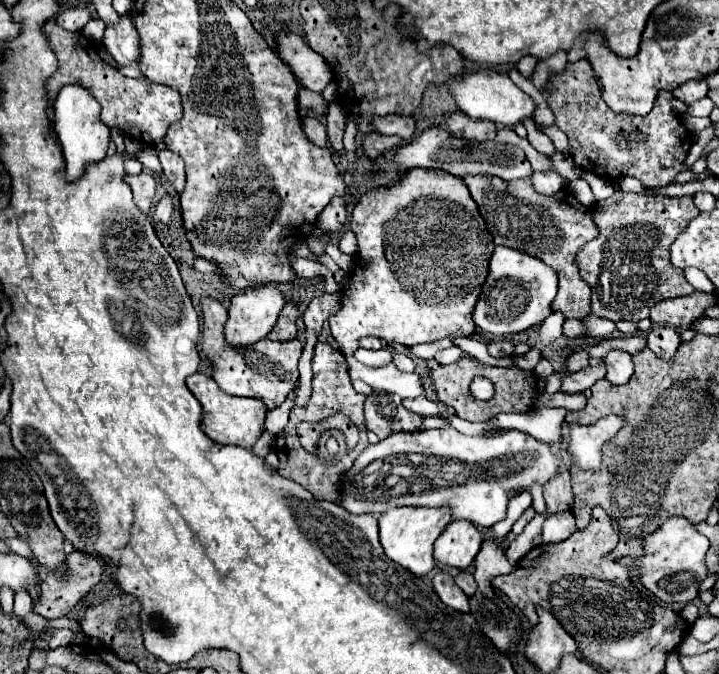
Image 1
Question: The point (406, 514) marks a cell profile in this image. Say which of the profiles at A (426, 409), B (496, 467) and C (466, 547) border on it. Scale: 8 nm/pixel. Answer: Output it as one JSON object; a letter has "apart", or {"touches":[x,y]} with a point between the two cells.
{"A":"apart","B":{"touches":[420,505]},"C":{"touches":[438,537]}}

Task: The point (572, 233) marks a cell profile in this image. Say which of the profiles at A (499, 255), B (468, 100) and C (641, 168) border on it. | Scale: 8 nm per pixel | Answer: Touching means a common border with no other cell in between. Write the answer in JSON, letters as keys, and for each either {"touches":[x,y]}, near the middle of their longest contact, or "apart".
{"A":{"touches":[540,261]},"B":"apart","C":"apart"}

